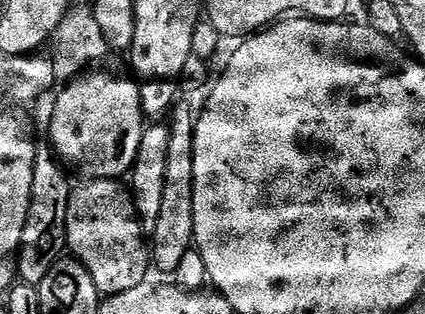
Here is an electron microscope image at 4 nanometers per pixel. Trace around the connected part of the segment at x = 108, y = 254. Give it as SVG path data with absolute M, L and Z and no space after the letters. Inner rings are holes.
M88 180L82 181L83 185L76 187L72 191L69 198L69 210L67 211L67 248L70 255L78 260L81 266L85 266L85 270L89 270L89 278L93 278L93 282L97 286L97 290L104 297L116 296L117 294L125 294L125 290L133 290L133 286L141 286L148 283L147 268L149 270L149 240L143 231L143 223L139 221L139 215L135 209L135 200L131 197L131 189L126 183L119 180Z

